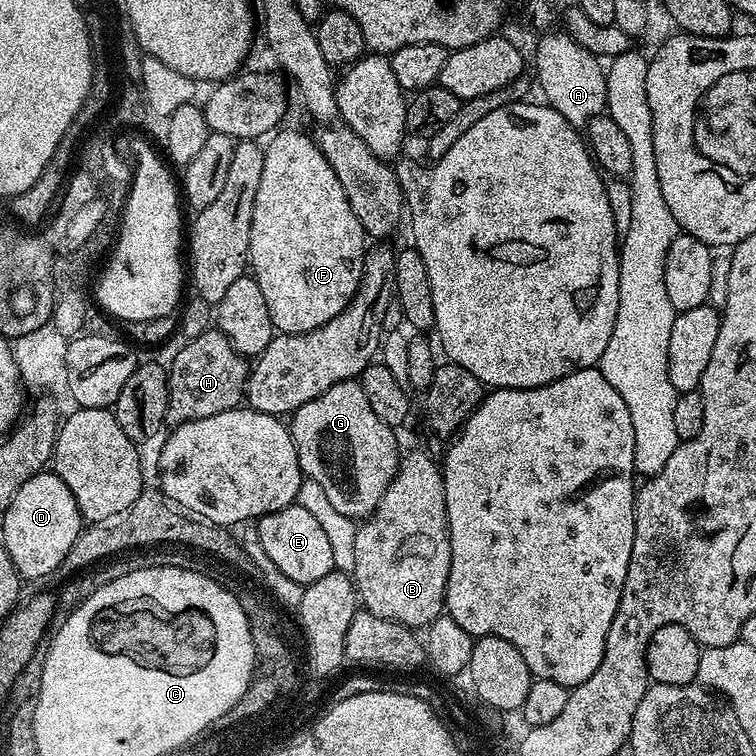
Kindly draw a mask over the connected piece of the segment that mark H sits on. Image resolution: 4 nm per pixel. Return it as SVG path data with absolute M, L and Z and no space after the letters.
M219 330L198 334L198 338L181 343L176 357L168 368L168 418L167 423L175 426L198 418L210 418L210 414L222 414L245 403L244 387L248 385L249 361L226 339Z

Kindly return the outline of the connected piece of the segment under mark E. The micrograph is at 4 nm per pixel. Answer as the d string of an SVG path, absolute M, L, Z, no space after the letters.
M298 503L291 504L289 508L283 508L277 512L272 512L268 516L262 516L255 521L254 528L260 535L260 548L264 551L264 556L285 576L288 580L293 580L299 586L307 586L318 582L318 578L326 578L336 568L334 562L334 550L322 530L322 526L302 506Z

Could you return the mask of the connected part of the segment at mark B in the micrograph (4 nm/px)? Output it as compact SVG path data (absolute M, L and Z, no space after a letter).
M405 451L401 455L400 465L396 467L394 478L389 482L386 494L382 494L382 502L378 502L378 506L367 518L359 521L356 533L354 534L354 570L350 574L356 585L356 595L359 603L362 605L363 611L374 614L378 618L386 618L390 622L398 622L402 626L413 630L427 629L445 611L444 595L446 594L448 575L450 574L450 562L452 561L452 547L450 546L450 534L448 533L448 515L446 514L444 473L441 465L437 461L435 464L422 451Z

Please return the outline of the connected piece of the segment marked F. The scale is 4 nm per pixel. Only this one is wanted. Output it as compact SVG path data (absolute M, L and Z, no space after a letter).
M277 131L264 148L248 263L266 298L273 329L293 336L318 330L346 310L362 278L366 237L319 143L304 132L284 131Z

